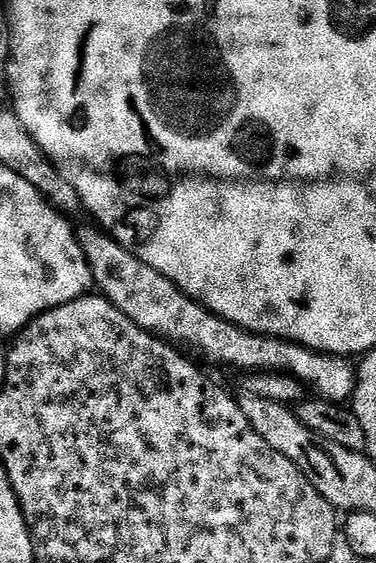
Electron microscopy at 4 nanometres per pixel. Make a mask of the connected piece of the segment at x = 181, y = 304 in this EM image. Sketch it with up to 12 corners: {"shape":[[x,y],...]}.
{"shape":[[107,231],[76,239],[95,290],[220,367],[292,375],[344,405],[351,358],[255,335],[195,303]]}

